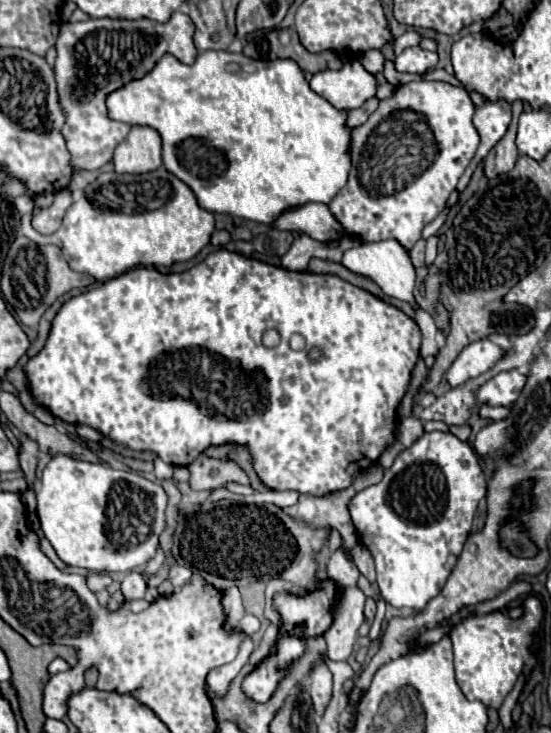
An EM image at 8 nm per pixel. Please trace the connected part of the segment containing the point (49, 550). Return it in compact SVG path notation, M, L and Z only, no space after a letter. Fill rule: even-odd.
M41 537L41 549L43 549L43 553L45 553L45 555L47 555L47 557L49 557L49 559L59 567L59 569L67 569L67 567L69 567L67 563L63 563L63 561L57 557L55 549L51 547L51 543L49 543L45 537Z

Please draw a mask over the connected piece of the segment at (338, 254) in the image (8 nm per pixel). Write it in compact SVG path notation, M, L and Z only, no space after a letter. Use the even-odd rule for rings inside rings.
M297 235L291 249L281 257L281 265L285 269L291 269L291 271L306 271L311 257L319 257L319 259L327 259L327 261L339 261L342 259L343 251L352 247L359 247L359 245L361 245L361 241L355 237L349 237L349 235L345 235L337 247L319 243L319 241L311 239L309 235Z

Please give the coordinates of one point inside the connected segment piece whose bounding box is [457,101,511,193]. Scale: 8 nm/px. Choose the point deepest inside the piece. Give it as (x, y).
(491, 120)

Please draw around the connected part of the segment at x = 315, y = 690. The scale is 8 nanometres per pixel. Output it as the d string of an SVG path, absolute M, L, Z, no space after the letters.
M321 663L321 665L313 667L309 677L305 679L305 685L307 685L307 691L313 699L317 715L323 715L329 701L331 701L331 673L329 673L327 665Z

